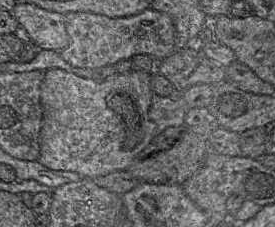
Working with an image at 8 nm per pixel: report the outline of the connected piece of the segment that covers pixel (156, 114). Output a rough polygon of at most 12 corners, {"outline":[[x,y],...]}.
{"outline":[[181,93],[152,97],[149,118],[159,132],[183,126],[191,107]]}

